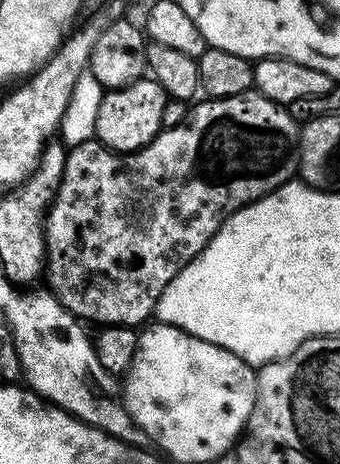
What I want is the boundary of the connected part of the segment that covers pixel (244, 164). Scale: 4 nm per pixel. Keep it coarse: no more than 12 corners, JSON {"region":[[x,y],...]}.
{"region":[[255,88],[123,154],[67,151],[46,286],[133,328],[207,246],[168,186],[297,177],[301,123]]}

